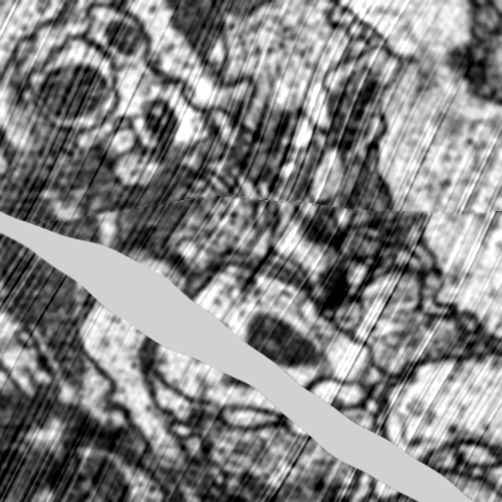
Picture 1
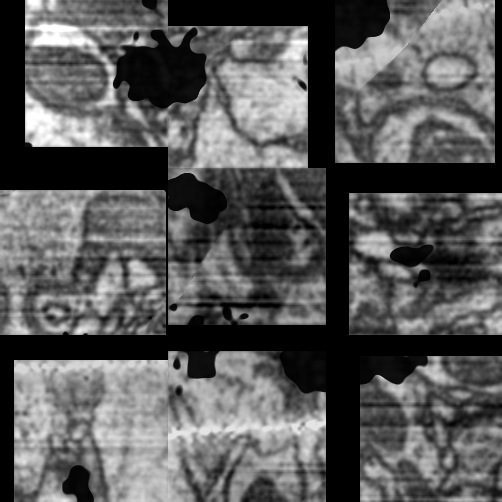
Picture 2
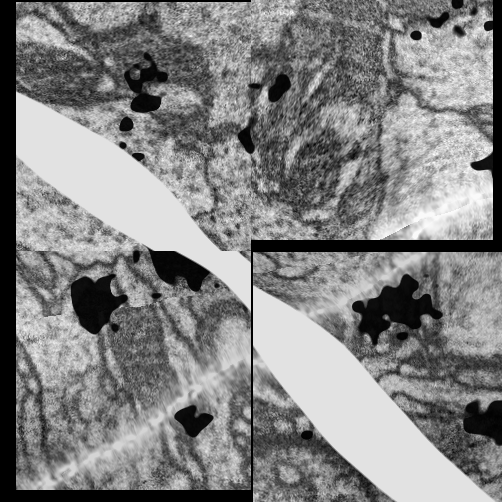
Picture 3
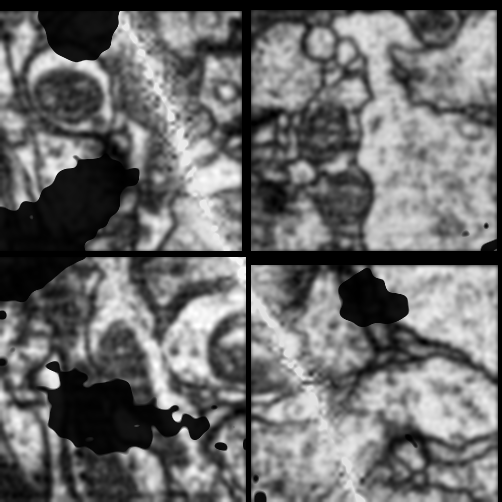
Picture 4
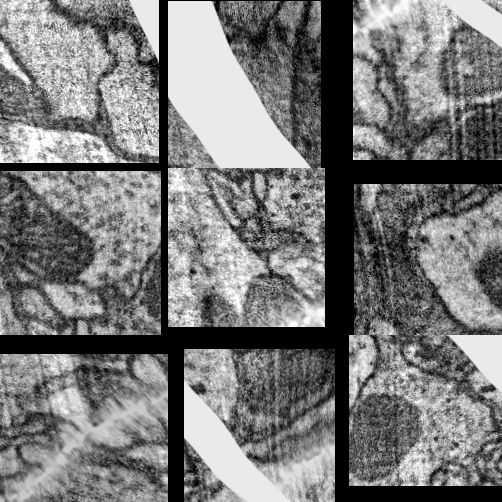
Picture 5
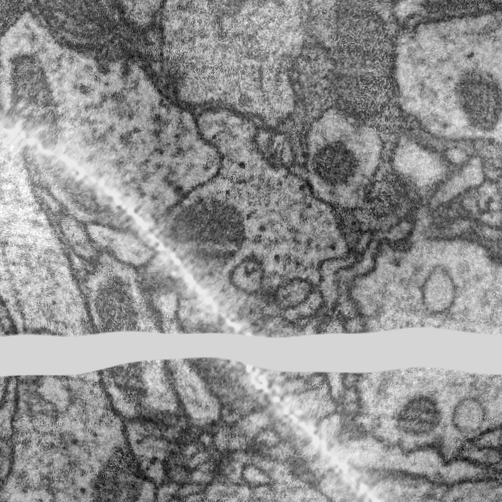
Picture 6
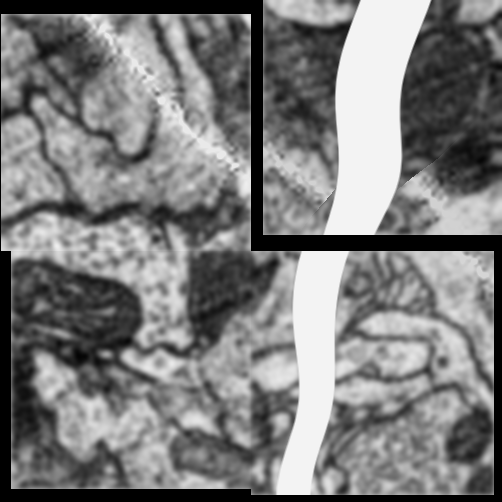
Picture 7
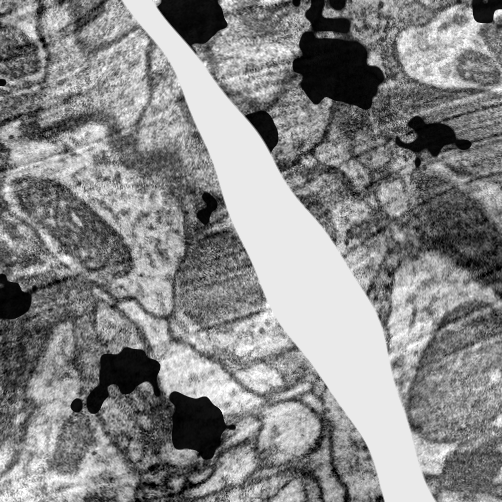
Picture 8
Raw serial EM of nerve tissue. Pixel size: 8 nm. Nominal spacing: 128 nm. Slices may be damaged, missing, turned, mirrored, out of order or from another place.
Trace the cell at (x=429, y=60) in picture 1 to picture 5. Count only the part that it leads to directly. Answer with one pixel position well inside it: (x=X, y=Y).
(x=450, y=62)

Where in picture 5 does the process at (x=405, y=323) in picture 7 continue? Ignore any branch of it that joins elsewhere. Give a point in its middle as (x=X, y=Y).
(x=361, y=78)

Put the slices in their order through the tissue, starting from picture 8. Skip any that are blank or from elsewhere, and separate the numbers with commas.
8, 7, 5, 6, 3, 2, 4, 1

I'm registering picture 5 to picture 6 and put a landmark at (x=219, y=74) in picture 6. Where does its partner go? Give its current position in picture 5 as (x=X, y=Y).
(x=174, y=137)

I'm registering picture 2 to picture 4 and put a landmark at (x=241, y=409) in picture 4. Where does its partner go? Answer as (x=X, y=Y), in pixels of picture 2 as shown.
(x=472, y=408)

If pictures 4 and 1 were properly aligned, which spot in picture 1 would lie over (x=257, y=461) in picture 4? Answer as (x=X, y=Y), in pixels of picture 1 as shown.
(x=272, y=469)

